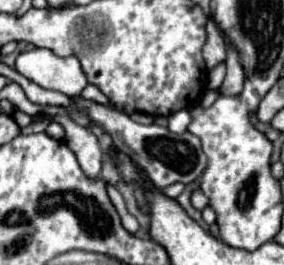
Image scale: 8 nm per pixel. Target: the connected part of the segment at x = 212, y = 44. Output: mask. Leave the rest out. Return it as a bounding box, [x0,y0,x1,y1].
[204,20,226,70]

